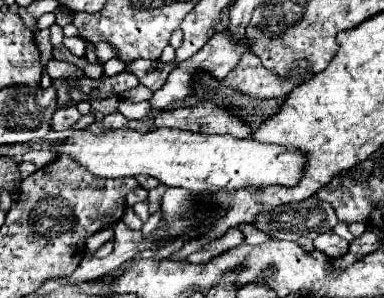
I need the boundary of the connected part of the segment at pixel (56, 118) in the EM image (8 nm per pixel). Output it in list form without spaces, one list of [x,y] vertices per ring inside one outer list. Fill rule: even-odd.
[[[67,107],[67,109],[57,109],[51,117],[51,129],[53,131],[63,131],[69,129],[77,119],[79,119],[79,111],[75,107]]]

